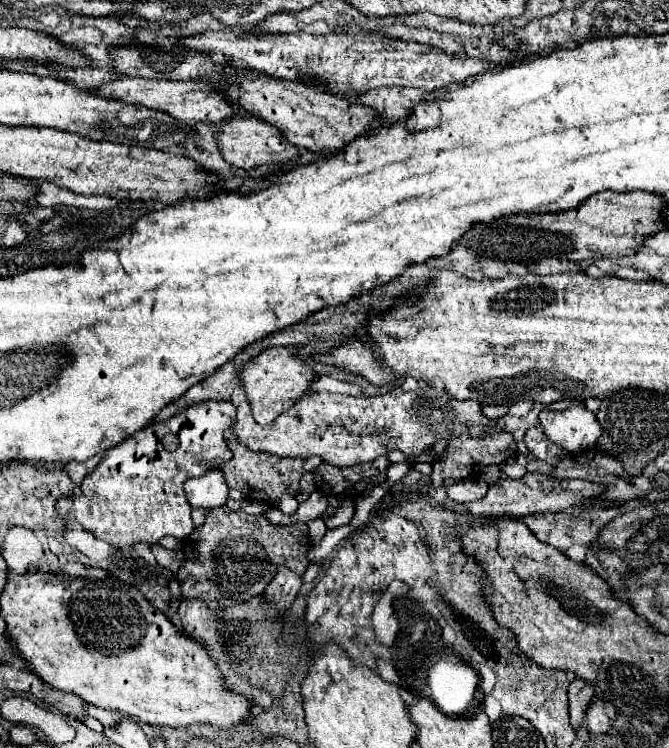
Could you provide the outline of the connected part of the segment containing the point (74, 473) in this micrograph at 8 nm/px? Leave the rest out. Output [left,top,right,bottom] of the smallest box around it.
[65,457,101,485]

